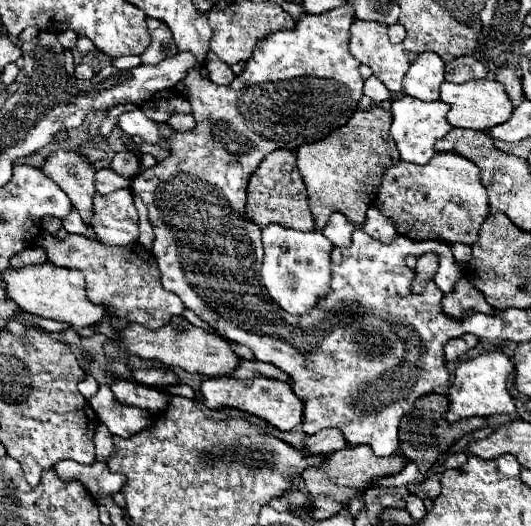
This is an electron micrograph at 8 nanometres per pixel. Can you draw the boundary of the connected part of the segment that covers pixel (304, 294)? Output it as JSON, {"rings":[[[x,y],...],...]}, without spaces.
{"rings":[[[279,224],[263,228],[265,260],[261,266],[263,284],[269,296],[291,314],[307,314],[315,302],[319,302],[329,290],[329,264],[331,264],[331,242],[321,232],[299,232]]]}

